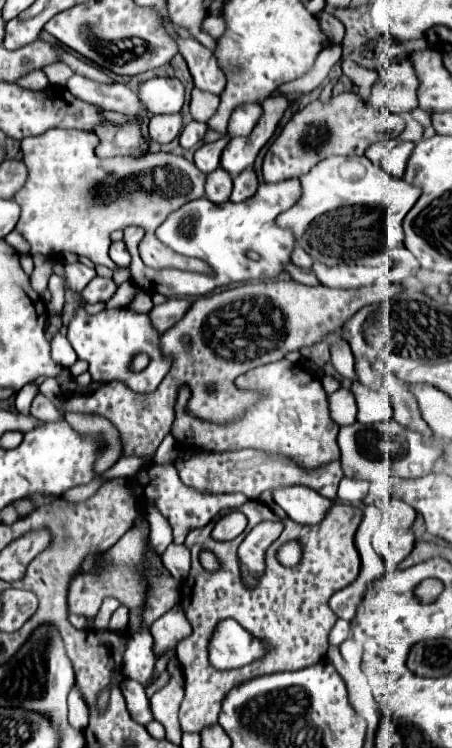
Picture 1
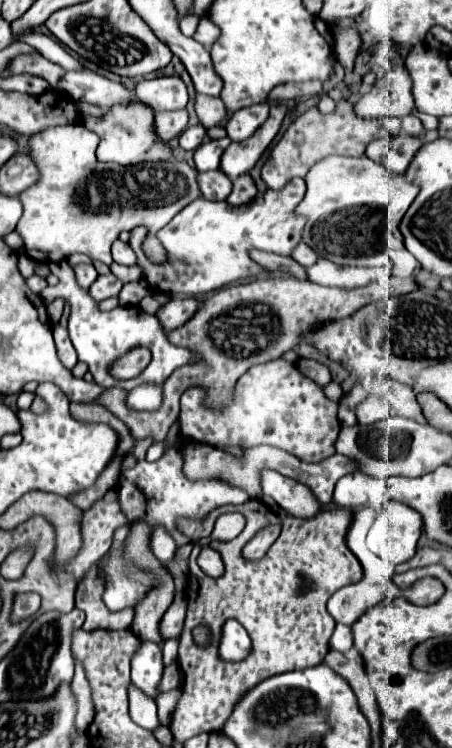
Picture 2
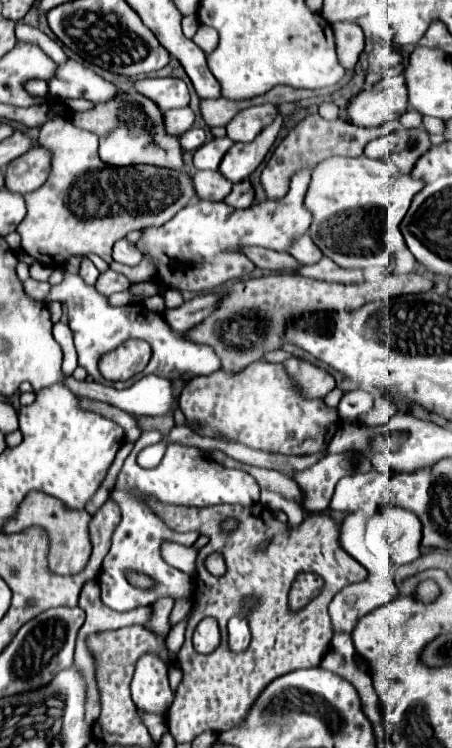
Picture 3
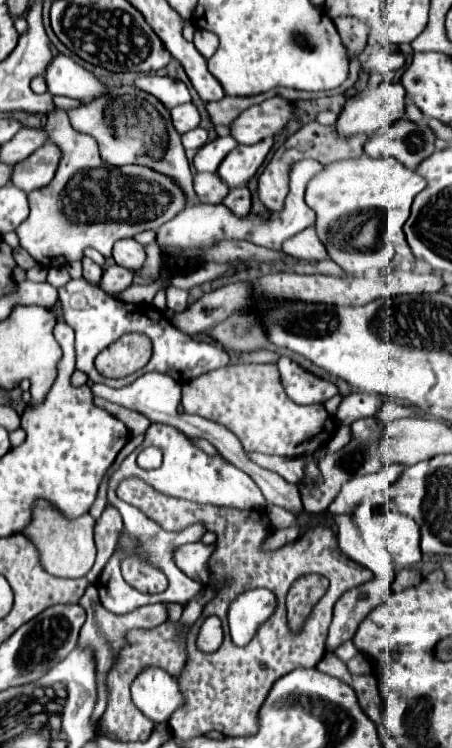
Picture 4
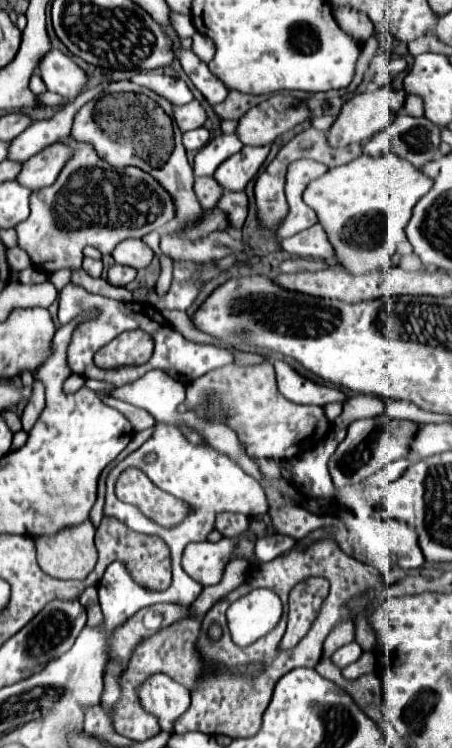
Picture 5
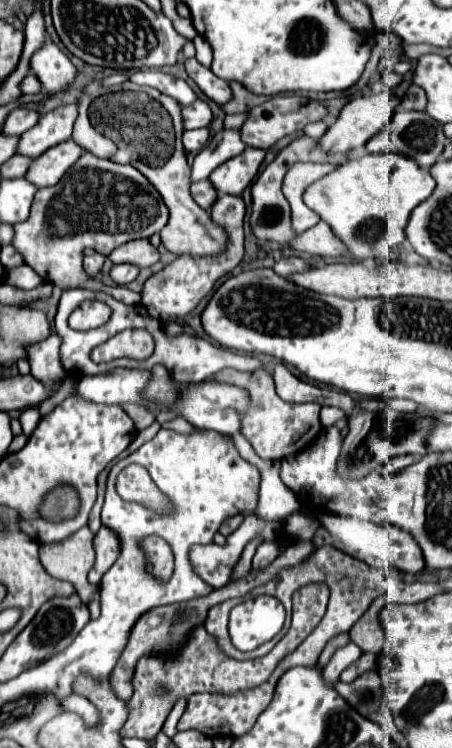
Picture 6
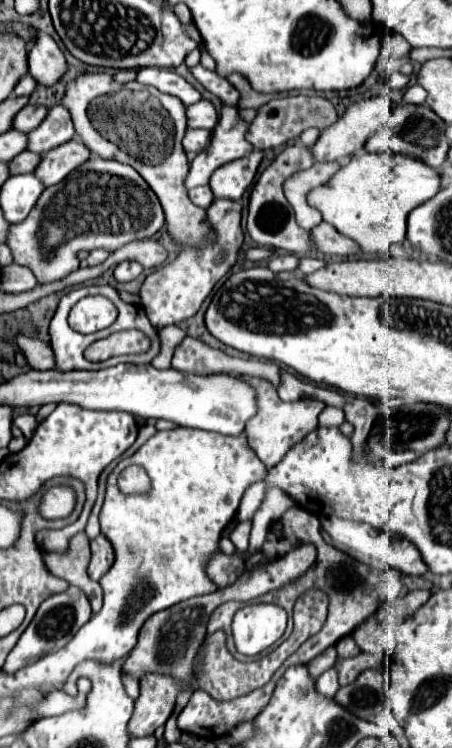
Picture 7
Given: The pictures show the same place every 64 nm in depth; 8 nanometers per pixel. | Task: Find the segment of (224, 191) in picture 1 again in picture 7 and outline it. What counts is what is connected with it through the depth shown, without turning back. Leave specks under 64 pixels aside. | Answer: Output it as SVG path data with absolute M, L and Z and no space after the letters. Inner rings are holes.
M196 186L196 188L188 190L188 196L190 196L190 200L192 200L196 206L200 206L200 208L204 208L204 210L206 210L206 208L212 204L212 200L214 200L214 194L212 194L210 186Z

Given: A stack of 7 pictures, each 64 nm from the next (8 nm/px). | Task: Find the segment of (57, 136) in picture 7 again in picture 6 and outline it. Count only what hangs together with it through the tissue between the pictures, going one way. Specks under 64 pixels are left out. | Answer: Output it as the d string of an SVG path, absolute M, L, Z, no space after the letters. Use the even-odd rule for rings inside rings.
M76 104L60 106L48 114L44 114L32 130L20 136L20 150L16 154L24 154L28 158L36 158L44 154L50 146L56 146L72 136L72 126L76 120Z

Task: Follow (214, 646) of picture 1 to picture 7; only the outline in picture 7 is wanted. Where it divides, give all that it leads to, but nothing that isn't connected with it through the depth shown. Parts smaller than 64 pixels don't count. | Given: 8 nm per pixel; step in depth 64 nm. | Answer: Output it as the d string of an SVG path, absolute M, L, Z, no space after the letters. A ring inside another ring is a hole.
M246 604L234 614L232 636L236 650L248 656L272 646L286 630L286 610L278 604Z

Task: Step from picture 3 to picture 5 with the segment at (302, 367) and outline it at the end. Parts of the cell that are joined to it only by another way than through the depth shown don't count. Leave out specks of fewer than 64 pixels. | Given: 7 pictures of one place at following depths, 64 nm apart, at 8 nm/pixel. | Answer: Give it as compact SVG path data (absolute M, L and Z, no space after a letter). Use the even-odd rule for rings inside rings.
M276 360L274 368L276 368L276 378L278 378L278 390L296 404L326 406L328 402L346 402L346 396L338 388L328 388L300 376L284 360Z

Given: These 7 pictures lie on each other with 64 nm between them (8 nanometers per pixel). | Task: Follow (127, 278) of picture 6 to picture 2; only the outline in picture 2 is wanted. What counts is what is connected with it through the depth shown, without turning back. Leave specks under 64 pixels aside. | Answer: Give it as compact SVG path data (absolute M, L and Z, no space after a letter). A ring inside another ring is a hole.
M108 274L108 276L98 276L96 282L88 288L88 294L92 294L96 302L100 302L100 300L116 296L120 288L122 288L122 282L114 274Z

